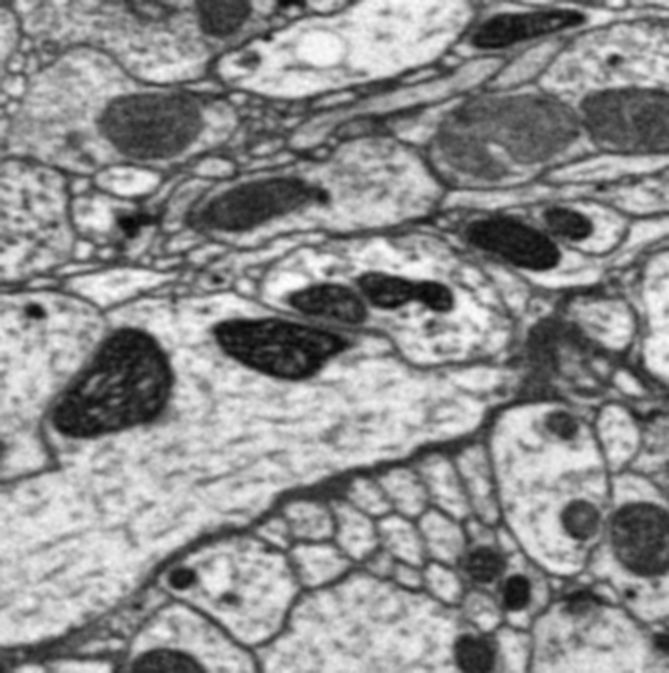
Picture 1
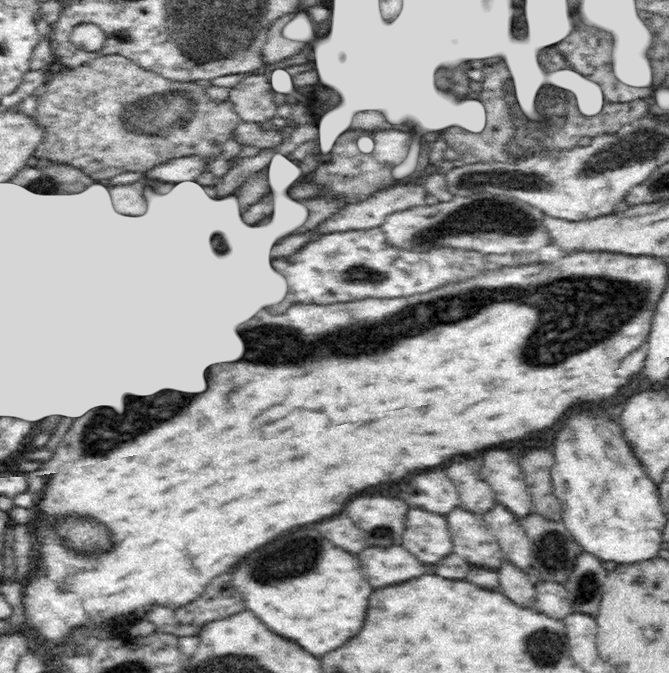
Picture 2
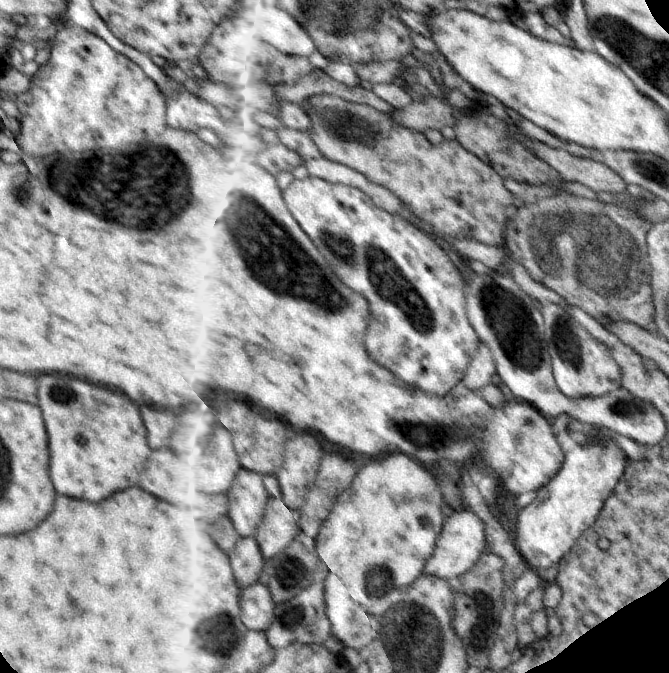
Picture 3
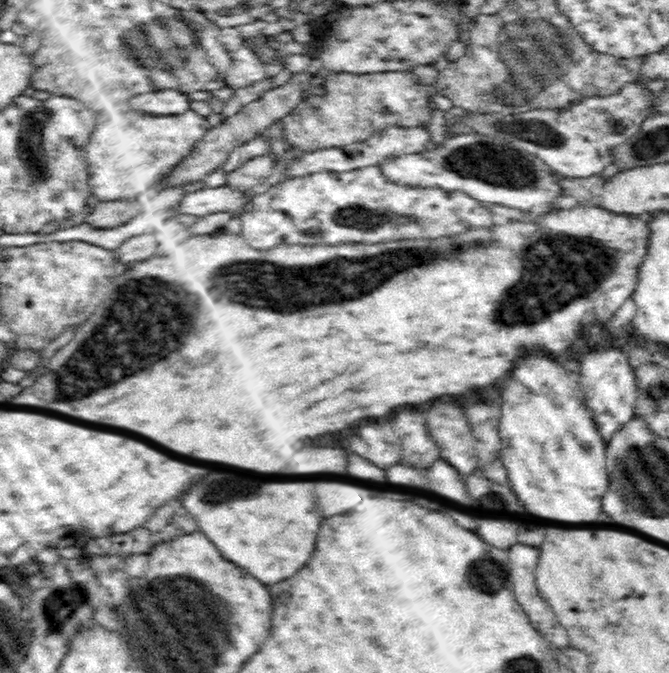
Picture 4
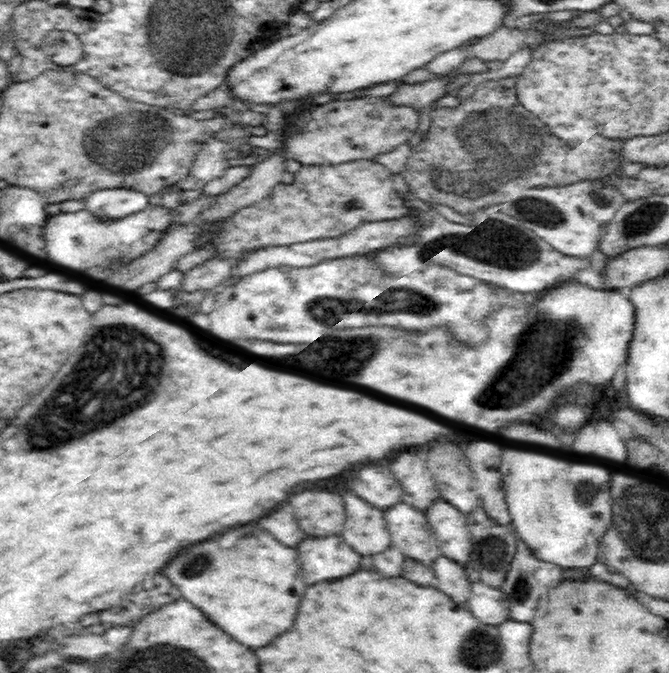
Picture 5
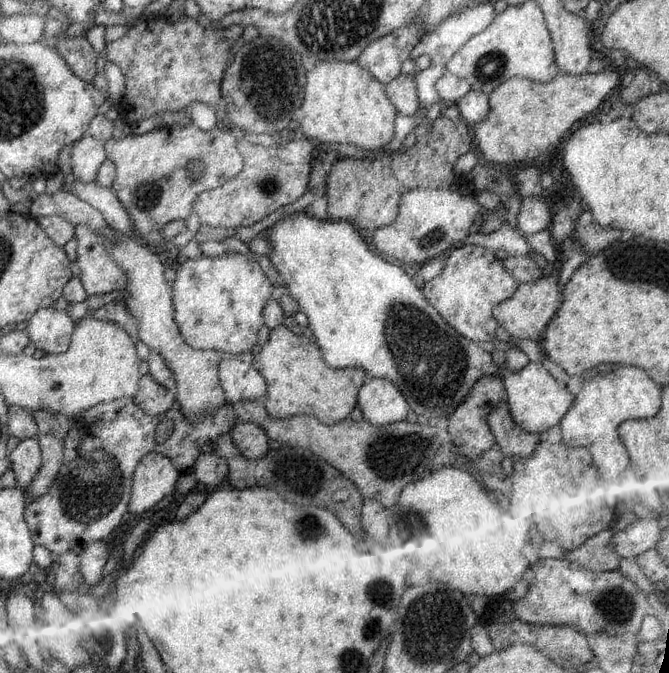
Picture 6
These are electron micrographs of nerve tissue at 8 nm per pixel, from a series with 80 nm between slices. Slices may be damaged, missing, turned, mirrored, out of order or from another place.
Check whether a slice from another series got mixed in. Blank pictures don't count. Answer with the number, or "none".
6

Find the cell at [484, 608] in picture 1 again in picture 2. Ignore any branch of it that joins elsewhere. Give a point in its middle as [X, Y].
[553, 600]

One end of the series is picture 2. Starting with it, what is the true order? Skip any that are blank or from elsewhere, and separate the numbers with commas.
2, 4, 5, 3, 1

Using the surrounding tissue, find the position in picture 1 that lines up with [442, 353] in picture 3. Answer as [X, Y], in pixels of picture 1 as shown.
[474, 310]

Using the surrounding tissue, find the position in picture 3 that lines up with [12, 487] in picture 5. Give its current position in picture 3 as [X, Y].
[13, 220]

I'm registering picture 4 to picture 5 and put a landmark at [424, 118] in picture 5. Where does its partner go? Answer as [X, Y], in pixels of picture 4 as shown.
[454, 25]

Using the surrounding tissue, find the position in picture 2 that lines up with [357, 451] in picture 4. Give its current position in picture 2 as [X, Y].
[411, 494]

